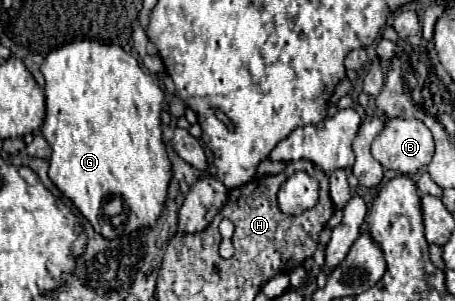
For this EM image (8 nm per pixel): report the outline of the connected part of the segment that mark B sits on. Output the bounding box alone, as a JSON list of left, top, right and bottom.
[372,119,434,173]

